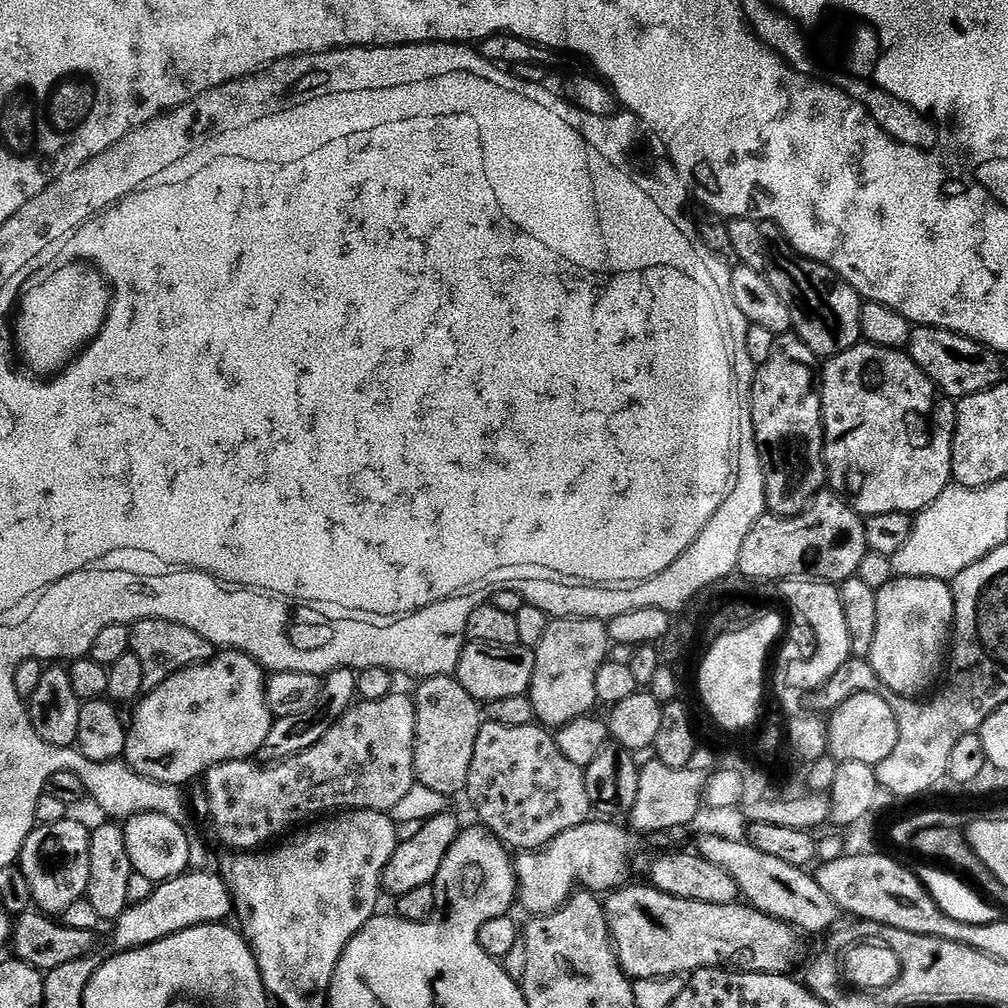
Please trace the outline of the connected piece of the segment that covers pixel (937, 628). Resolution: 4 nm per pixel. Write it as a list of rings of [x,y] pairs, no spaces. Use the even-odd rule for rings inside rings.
[[[902,576],[892,579],[886,586],[877,588],[876,601],[878,602],[878,626],[874,630],[874,646],[870,650],[867,661],[871,664],[877,681],[883,687],[885,684],[891,695],[905,698],[919,697],[917,696],[919,692],[931,682],[932,671],[939,664],[941,667],[956,623],[951,583],[947,580]]]

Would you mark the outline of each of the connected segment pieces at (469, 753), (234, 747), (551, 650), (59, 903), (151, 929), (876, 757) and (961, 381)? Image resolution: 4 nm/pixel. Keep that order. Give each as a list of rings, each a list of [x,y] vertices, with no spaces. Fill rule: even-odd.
[[[451,675],[430,676],[419,681],[414,691],[416,708],[416,741],[414,770],[416,783],[449,798],[463,793],[468,787],[470,762],[474,758],[474,742],[478,742],[482,723],[481,705],[462,690]]]
[[[217,651],[204,664],[183,668],[178,674],[166,678],[162,686],[147,693],[135,705],[132,724],[127,725],[126,746],[123,759],[138,774],[159,784],[181,786],[192,779],[203,777],[208,769],[225,764],[227,760],[247,760],[255,757],[266,742],[266,734],[273,722],[273,715],[264,701],[265,669],[245,652]]]
[[[556,618],[542,634],[542,642],[536,647],[534,678],[530,695],[536,720],[555,730],[579,716],[589,715],[598,701],[594,694],[594,674],[609,657],[608,626],[602,620],[578,620]]]
[[[67,818],[53,824],[41,824],[32,829],[20,851],[18,875],[24,881],[27,895],[39,911],[52,918],[63,917],[64,911],[79,900],[85,899],[90,882],[90,828]]]
[[[185,870],[179,876],[169,876],[157,883],[144,902],[129,904],[117,920],[116,952],[132,952],[135,948],[145,948],[167,936],[182,930],[197,928],[203,924],[222,924],[233,915],[232,891],[223,876],[212,870]]]
[[[879,691],[855,692],[846,702],[831,709],[827,717],[828,749],[837,761],[866,762],[878,765],[886,762],[894,754],[894,745],[898,742],[898,722],[894,710]]]
[[[913,327],[906,351],[918,370],[922,370],[922,374],[930,378],[932,385],[948,398],[985,392],[988,388],[996,387],[1002,380],[1000,364],[996,361],[999,360],[997,353],[976,340],[948,332],[944,328]]]

